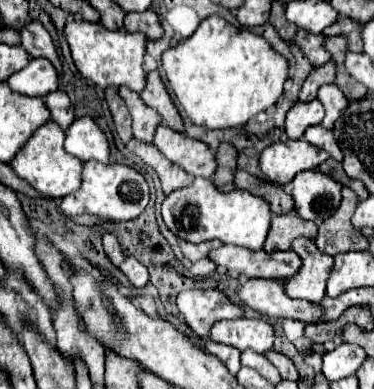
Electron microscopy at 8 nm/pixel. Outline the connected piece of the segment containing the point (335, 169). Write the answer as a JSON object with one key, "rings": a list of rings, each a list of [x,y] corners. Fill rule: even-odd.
{"rings":[[[328,159],[326,163],[322,163],[322,167],[318,167],[322,173],[326,173],[326,175],[330,175],[334,181],[338,181],[338,183],[342,183],[344,187],[348,185],[350,189],[352,189],[352,185],[354,185],[354,179],[350,179],[346,173],[344,173],[344,169],[342,169],[342,165],[338,163],[338,161],[334,161],[334,159]]]}

